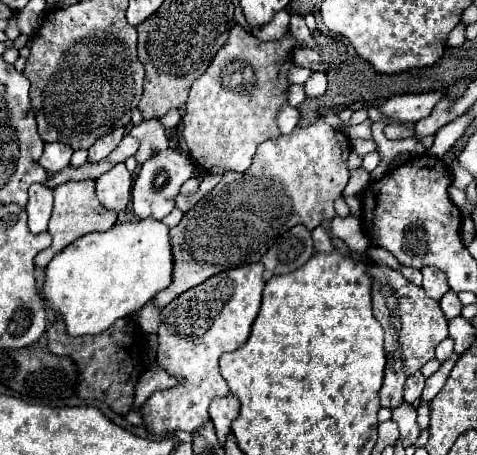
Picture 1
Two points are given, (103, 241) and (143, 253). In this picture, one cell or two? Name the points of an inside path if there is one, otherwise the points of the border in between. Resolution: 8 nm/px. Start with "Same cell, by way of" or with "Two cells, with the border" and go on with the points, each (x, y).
Same cell, by way of (123, 250)

